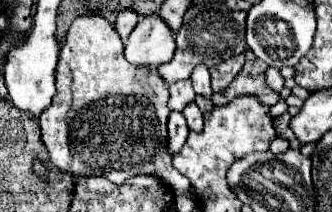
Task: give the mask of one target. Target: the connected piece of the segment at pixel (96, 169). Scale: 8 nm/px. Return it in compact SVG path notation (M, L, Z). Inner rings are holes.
M78 16L64 40L56 66L56 96L42 112L42 142L48 148L50 160L74 176L104 176L110 182L124 182L138 174L156 174L174 194L194 196L190 180L172 168L172 156L166 152L166 122L168 122L168 84L156 70L134 66L124 60L124 44L116 28L102 16Z

